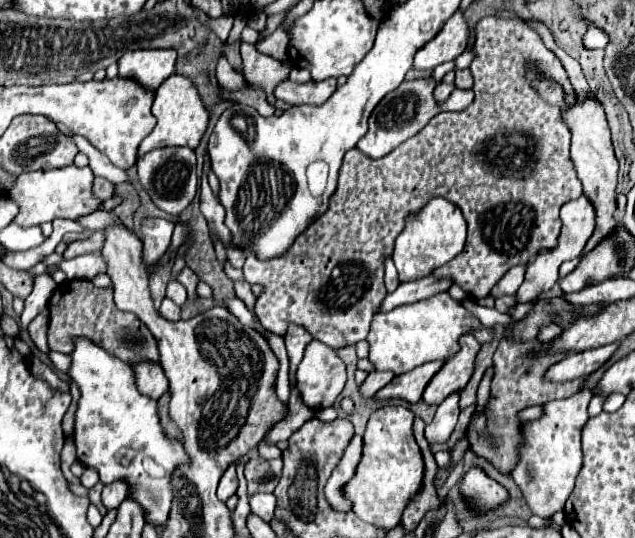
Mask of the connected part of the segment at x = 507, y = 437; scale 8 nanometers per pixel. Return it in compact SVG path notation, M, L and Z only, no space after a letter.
M502 340L496 354L494 354L494 378L490 388L490 400L484 406L482 414L470 420L466 428L466 438L470 444L470 450L486 458L496 470L502 474L510 474L514 470L514 464L518 464L518 444L522 444L522 424L518 418L518 412L534 406L534 404L546 404L556 398L568 398L582 390L588 376L578 380L568 380L562 384L554 384L544 378L546 370L554 366L558 360L564 360L568 352L554 354L552 342L542 344L540 340L534 340L530 344L510 344L510 340Z

